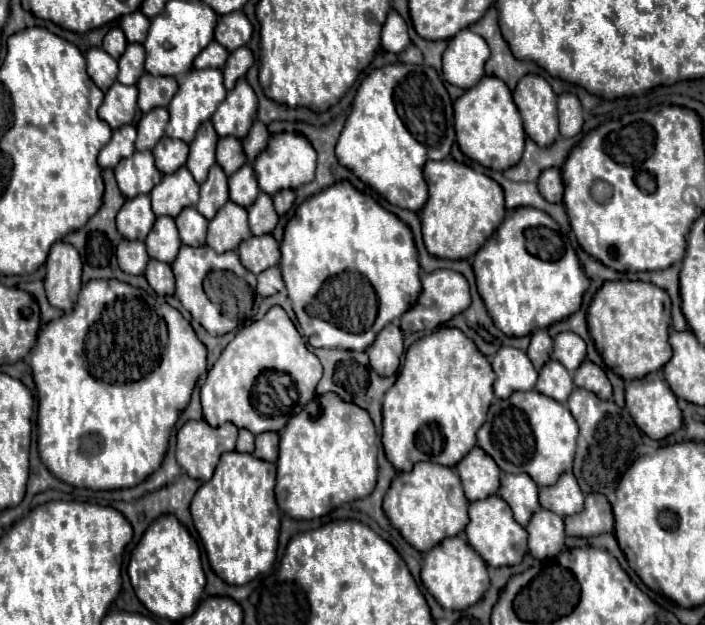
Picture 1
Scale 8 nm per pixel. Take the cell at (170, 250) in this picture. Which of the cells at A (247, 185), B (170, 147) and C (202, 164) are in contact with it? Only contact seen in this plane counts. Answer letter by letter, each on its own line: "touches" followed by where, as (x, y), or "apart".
A: apart
B: apart
C: apart

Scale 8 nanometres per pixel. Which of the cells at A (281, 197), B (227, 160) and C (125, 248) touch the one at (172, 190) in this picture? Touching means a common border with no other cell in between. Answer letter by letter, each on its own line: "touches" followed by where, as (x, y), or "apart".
A: apart
B: apart
C: apart

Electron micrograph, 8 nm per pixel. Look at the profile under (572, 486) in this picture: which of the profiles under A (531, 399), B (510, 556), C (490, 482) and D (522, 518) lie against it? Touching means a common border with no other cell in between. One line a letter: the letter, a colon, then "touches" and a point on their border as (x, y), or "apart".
A: touches (557, 480)
B: apart
C: apart
D: touches (538, 497)

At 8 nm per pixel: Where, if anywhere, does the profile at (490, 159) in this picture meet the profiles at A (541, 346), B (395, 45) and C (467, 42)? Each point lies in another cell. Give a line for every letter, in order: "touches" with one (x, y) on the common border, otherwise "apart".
A: apart
B: apart
C: touches (476, 82)

